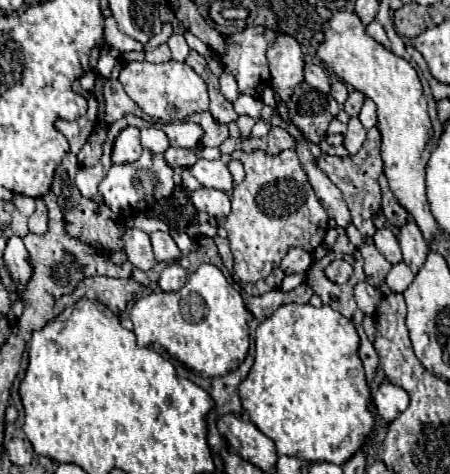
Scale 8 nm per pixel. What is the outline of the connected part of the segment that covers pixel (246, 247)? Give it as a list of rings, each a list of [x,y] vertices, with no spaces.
[[[236,151],[232,159],[238,159],[244,165],[246,179],[232,191],[232,211],[224,227],[234,253],[236,275],[244,283],[256,283],[280,265],[290,247],[314,251],[326,235],[328,215],[294,151],[282,151],[276,157],[264,155],[264,151]]]

